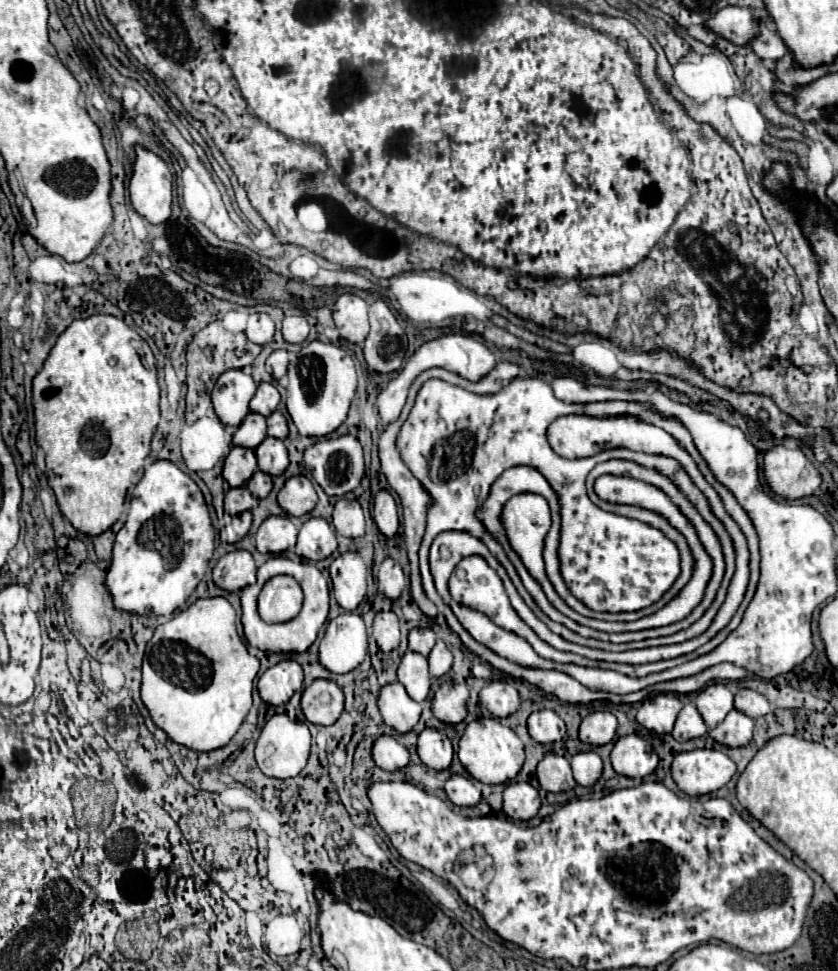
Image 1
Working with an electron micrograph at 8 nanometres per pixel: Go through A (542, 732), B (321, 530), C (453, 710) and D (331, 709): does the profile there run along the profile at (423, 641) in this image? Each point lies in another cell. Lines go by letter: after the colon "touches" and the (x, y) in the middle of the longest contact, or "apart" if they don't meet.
A: apart
B: apart
C: apart
D: apart

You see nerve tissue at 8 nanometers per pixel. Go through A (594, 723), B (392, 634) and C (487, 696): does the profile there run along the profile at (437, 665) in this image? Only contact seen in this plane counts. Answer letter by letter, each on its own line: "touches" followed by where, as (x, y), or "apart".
A: apart
B: apart
C: apart

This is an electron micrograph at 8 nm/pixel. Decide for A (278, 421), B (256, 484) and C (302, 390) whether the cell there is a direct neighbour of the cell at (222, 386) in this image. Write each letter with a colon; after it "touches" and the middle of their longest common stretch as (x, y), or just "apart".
A: apart
B: apart
C: apart

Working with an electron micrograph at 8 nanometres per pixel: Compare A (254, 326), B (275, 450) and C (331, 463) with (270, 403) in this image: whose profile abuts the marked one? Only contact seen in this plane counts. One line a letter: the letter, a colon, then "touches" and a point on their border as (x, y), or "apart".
A: apart
B: apart
C: apart

